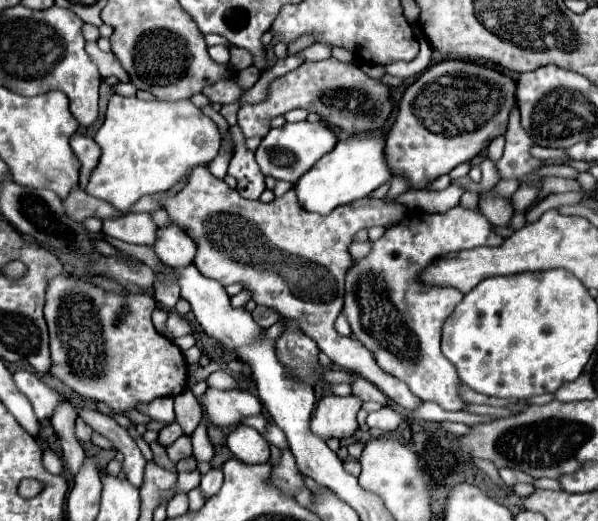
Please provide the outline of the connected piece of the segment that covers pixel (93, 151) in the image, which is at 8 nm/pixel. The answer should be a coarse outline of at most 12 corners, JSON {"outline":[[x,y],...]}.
{"outline":[[74,134],[70,146],[78,160],[80,188],[86,190],[100,160],[100,146],[90,136]]}

